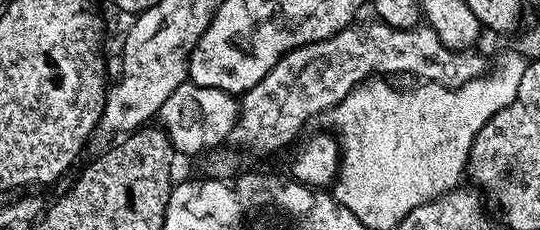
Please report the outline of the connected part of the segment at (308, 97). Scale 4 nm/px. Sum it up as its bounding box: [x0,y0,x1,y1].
[229,22,486,152]

